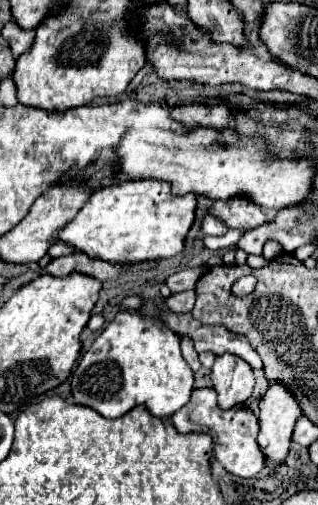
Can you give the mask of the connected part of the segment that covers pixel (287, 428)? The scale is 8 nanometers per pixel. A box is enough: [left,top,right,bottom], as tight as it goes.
[259,383,301,465]

